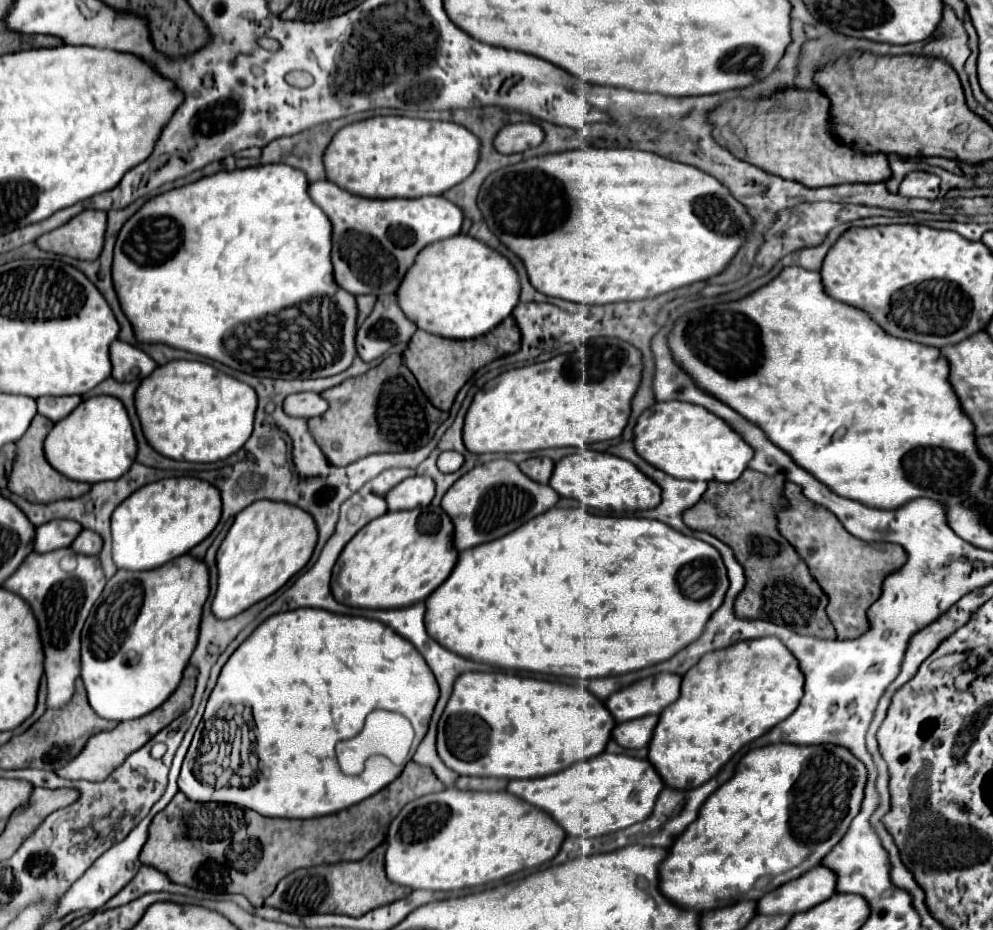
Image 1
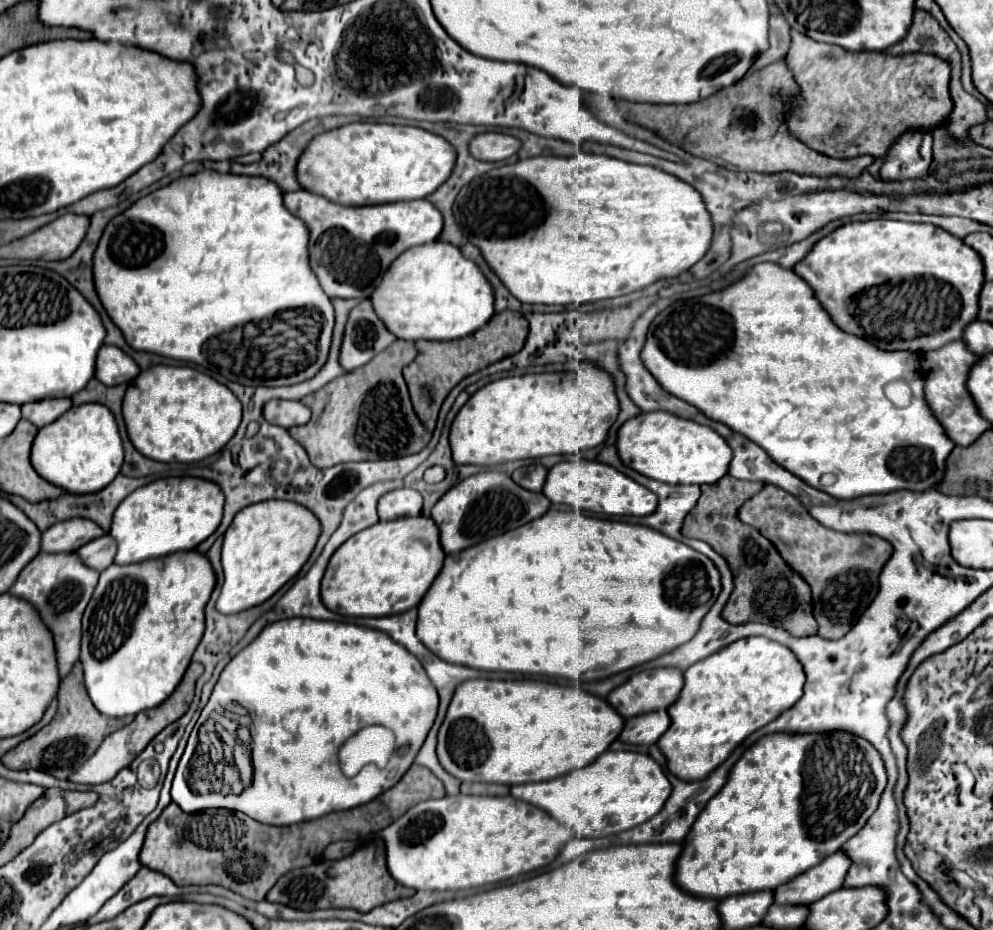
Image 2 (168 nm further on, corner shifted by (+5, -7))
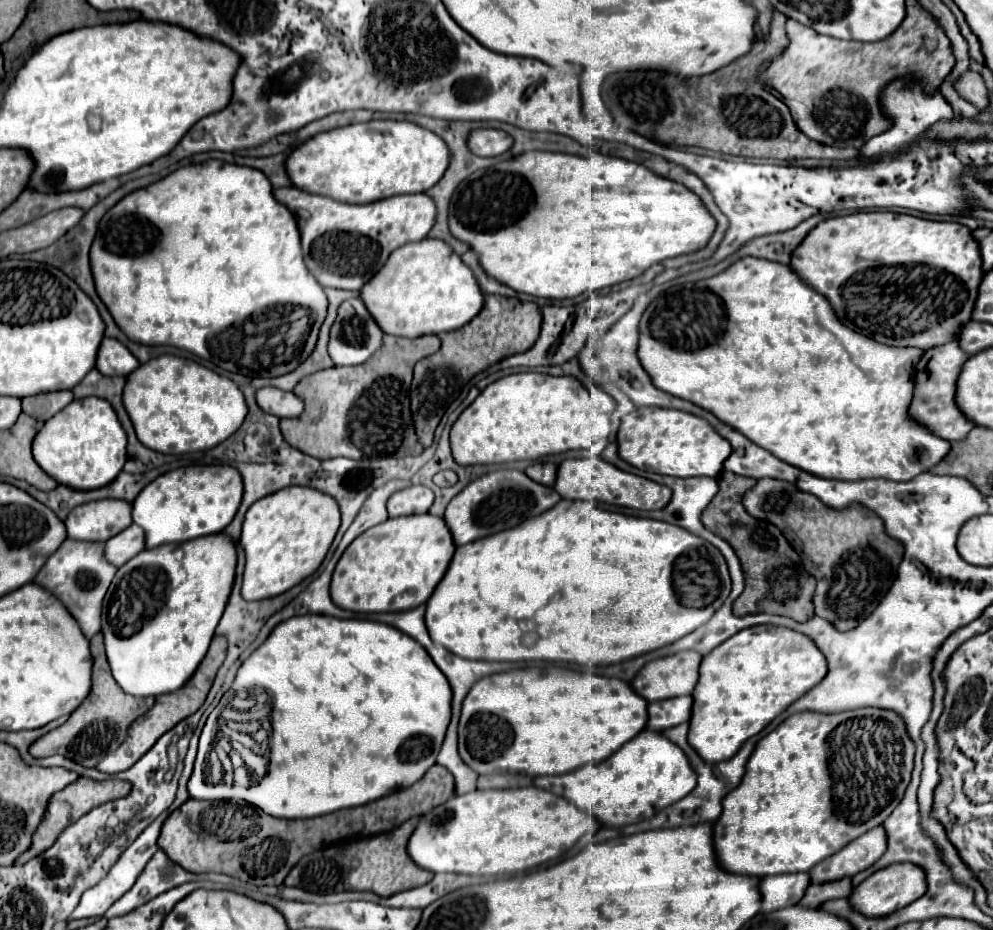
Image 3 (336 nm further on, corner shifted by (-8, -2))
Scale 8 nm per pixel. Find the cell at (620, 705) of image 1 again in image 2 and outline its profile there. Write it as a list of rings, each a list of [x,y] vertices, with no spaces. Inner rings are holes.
[[[672,666],[652,668],[652,670],[644,670],[644,672],[632,674],[628,682],[624,682],[622,686],[614,688],[608,694],[608,702],[616,708],[616,712],[620,712],[620,716],[632,718],[632,716],[638,716],[638,714],[646,714],[646,712],[654,712],[654,710],[660,710],[660,708],[668,708],[678,698],[682,686],[684,686],[684,670],[672,668]]]

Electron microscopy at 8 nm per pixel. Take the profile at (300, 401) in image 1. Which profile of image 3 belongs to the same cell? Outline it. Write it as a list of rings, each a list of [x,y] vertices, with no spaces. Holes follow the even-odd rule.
[[[277,387],[259,389],[257,391],[257,403],[265,413],[275,415],[279,419],[299,417],[303,413],[303,409],[305,409],[305,403],[295,393],[281,391]]]

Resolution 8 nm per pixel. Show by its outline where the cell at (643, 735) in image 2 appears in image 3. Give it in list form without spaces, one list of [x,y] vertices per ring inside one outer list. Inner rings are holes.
[[[691,697],[665,699],[663,703],[649,703],[649,707],[647,707],[649,719],[647,719],[645,729],[659,733],[659,731],[675,727],[683,721],[689,721],[691,705],[693,705]]]

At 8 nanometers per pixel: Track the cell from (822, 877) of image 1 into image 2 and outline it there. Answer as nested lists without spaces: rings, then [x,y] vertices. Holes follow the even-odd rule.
[[[834,852],[834,856],[828,856],[816,868],[810,868],[802,872],[802,876],[790,880],[790,884],[776,888],[776,904],[812,904],[842,888],[850,862],[846,852]]]

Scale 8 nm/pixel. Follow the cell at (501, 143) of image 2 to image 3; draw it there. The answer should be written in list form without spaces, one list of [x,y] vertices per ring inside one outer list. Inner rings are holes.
[[[475,129],[469,135],[469,149],[479,157],[497,157],[509,151],[513,137],[499,129]]]

